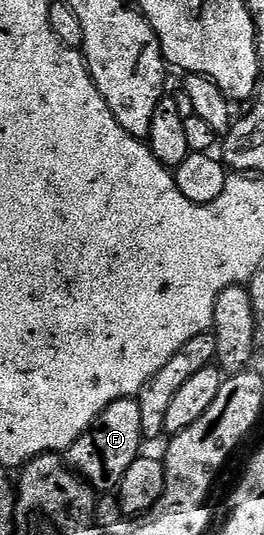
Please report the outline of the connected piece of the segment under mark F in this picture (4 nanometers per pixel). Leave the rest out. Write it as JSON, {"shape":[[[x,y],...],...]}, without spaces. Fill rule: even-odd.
{"shape":[[[138,399],[115,400],[94,423],[66,449],[66,463],[77,476],[88,483],[100,494],[112,494],[119,489],[122,478],[126,478],[126,470],[134,466],[134,462],[142,454],[140,443],[146,437],[142,430],[142,410],[138,410]]]}

